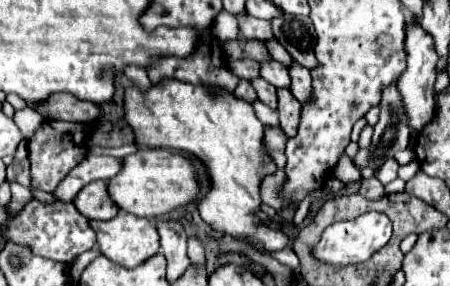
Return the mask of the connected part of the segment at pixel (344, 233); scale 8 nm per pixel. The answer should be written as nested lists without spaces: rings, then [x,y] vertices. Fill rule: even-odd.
[[[371,211],[348,221],[348,224],[331,224],[323,230],[321,240],[311,248],[311,254],[315,260],[331,264],[331,266],[347,266],[347,264],[359,264],[369,260],[379,248],[387,244],[391,238],[391,222],[385,214]]]

